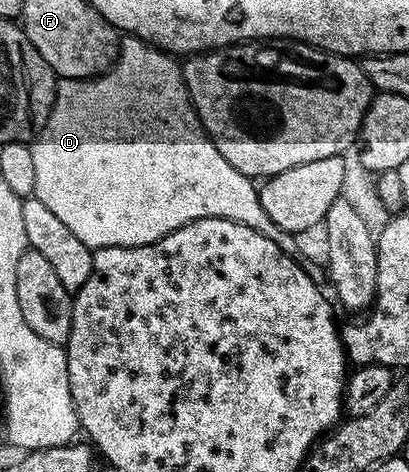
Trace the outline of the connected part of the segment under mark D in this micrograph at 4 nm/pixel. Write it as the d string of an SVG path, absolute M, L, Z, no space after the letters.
M125 35L120 40L117 49L117 62L104 75L99 75L95 79L61 79L57 84L57 96L53 102L51 113L47 117L47 125L31 143L35 157L33 195L39 201L43 201L43 205L47 205L47 209L51 209L51 213L55 213L55 217L59 217L59 221L63 221L63 225L67 225L67 229L71 229L71 233L75 233L75 237L79 237L79 241L83 241L83 245L94 249L151 245L155 241L167 237L167 233L175 233L175 229L183 229L183 225L191 225L191 221L199 221L203 217L219 217L248 225L251 229L263 233L263 237L271 237L271 241L275 241L275 245L279 245L279 249L283 249L286 255L296 256L298 240L291 232L279 229L279 225L275 225L275 221L271 221L271 217L267 217L267 212L263 210L261 204L258 184L249 176L239 173L239 169L235 169L235 165L228 163L223 158L223 153L219 153L219 149L215 149L211 137L205 132L195 113L181 69L182 64L170 52L153 47L149 43L143 42L142 39L135 38L134 35Z

